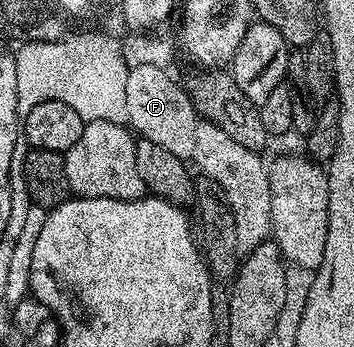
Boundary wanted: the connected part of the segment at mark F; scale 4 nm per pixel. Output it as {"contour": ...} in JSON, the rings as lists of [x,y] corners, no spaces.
{"contour":[[[152,64],[129,67],[128,82],[125,85],[127,123],[141,137],[147,138],[152,144],[160,144],[164,152],[172,152],[172,156],[190,160],[200,119],[189,94],[170,72],[169,69]]]}

